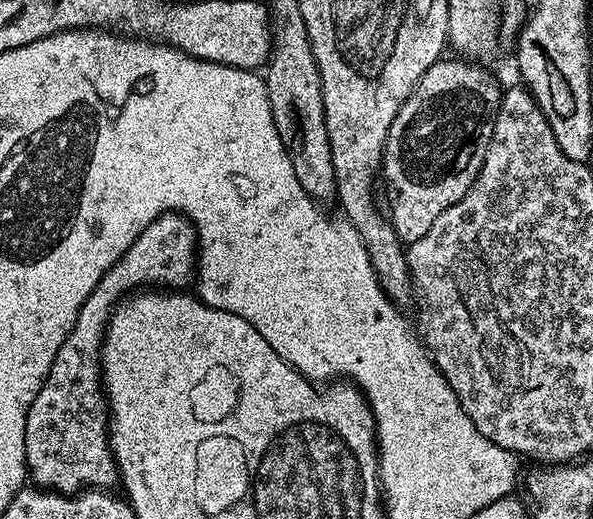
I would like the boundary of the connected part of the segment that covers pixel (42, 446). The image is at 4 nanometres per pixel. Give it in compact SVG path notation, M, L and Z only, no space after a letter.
M167 212L158 216L132 242L130 247L114 265L100 278L100 282L88 294L84 306L79 310L74 329L60 346L54 364L36 394L26 415L24 426L24 446L26 447L26 470L29 479L37 487L51 492L77 494L87 486L94 490L109 489L109 484L117 485L118 464L110 453L110 434L108 431L108 405L102 383L102 342L106 338L106 325L110 323L110 313L127 294L135 290L146 290L153 286L158 290L182 290L185 284L195 279L198 233L185 216Z

